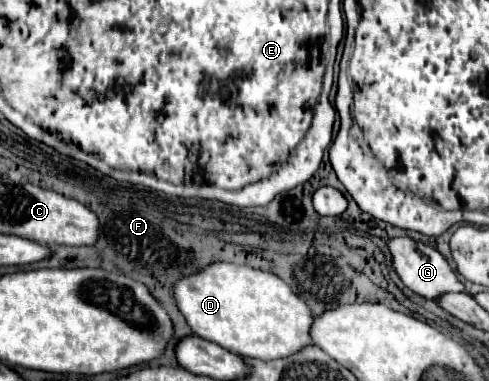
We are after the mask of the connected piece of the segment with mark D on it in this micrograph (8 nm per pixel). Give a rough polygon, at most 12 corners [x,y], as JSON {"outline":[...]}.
{"outline":[[212,263],[174,295],[194,335],[272,361],[314,345],[274,273]]}

